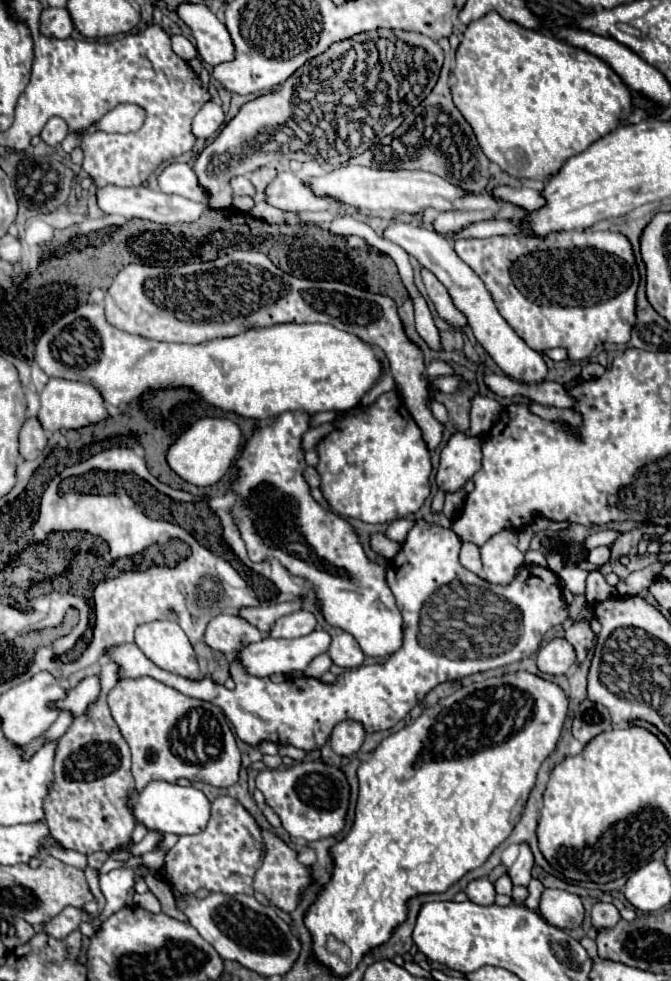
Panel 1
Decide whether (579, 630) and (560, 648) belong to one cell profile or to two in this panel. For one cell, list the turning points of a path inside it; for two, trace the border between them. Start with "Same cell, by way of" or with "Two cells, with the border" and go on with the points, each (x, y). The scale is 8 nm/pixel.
Two cells, with the border (563, 636), (574, 646), (578, 663)

